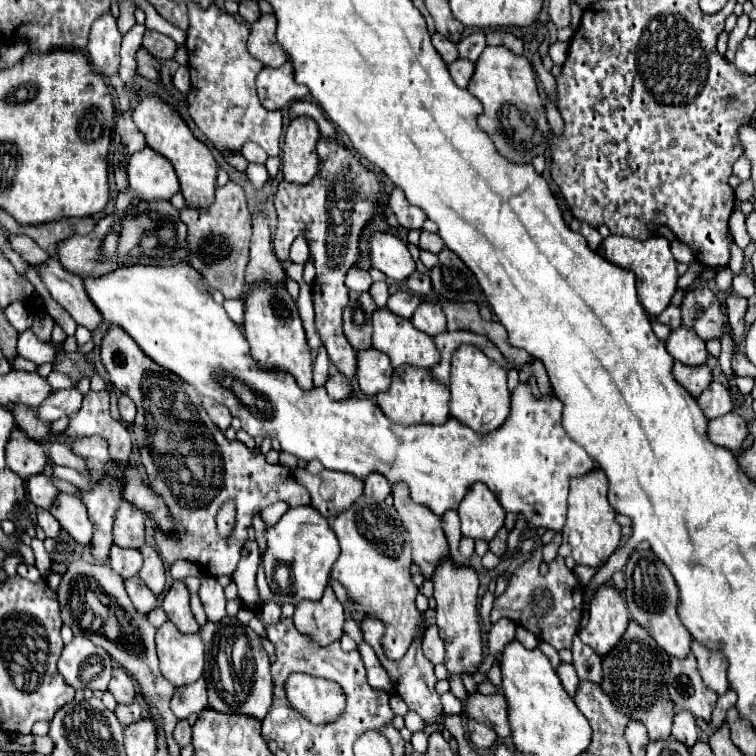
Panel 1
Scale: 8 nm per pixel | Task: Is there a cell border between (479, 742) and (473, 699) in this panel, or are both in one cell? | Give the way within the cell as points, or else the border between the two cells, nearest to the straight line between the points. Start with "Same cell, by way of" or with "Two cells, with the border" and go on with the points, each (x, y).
Two cells, with the border (468, 718), (476, 719), (482, 724), (487, 724), (490, 728), (494, 729), (494, 732), (496, 732), (500, 739)

